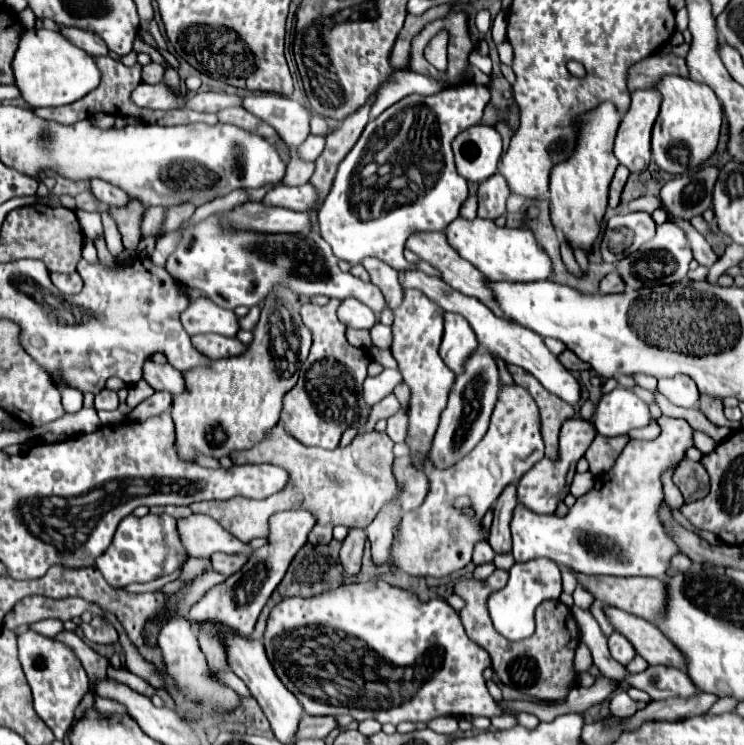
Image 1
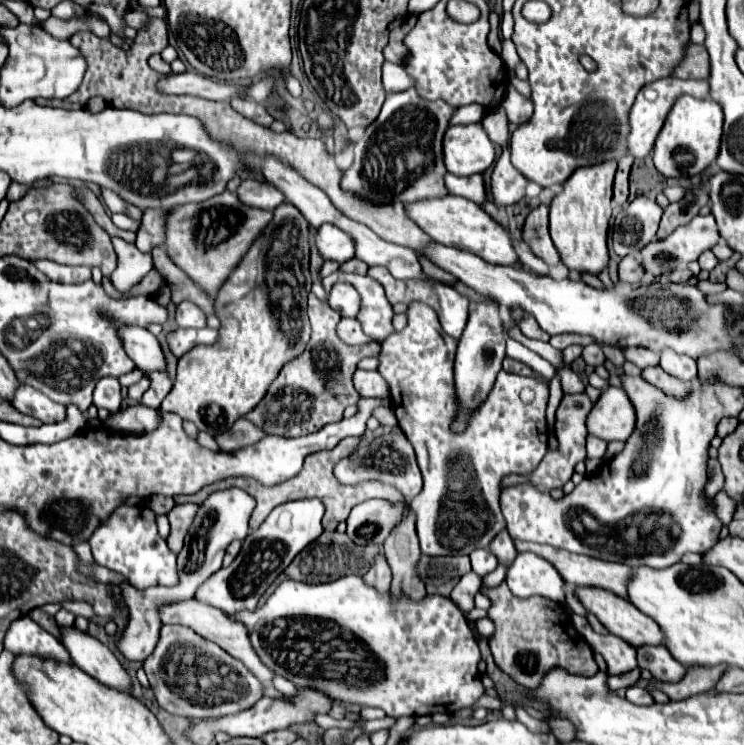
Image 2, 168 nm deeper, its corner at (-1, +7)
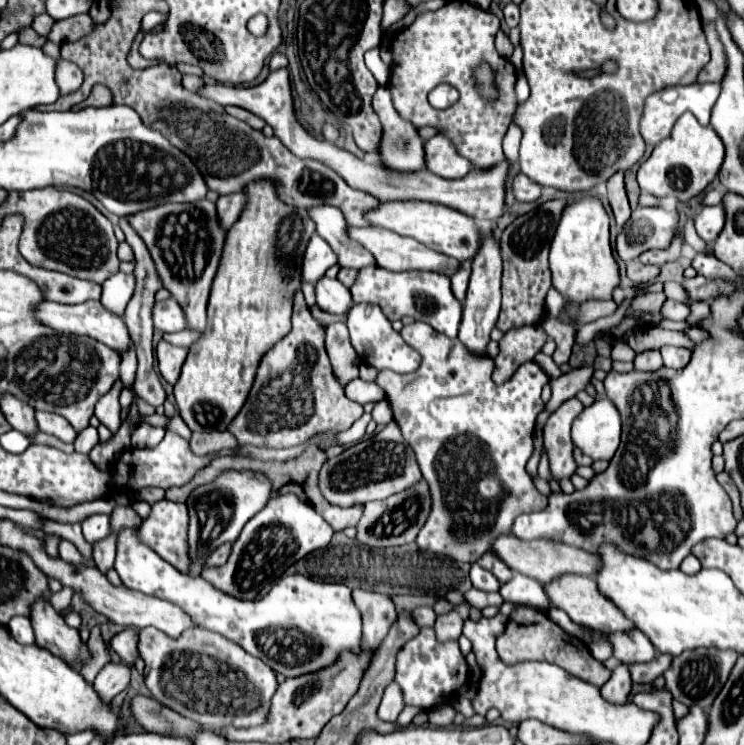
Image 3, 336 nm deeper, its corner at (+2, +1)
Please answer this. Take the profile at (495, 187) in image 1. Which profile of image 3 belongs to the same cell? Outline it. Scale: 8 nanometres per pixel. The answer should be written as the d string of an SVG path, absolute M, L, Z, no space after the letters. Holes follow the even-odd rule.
M517 173L513 177L513 187L511 189L513 189L513 197L517 201L525 201L525 203L527 201L537 201L539 195L541 195L541 187L523 173Z

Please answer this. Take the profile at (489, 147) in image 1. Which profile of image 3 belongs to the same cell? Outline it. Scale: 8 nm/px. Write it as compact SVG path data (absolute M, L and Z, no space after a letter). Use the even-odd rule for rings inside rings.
M435 135L427 141L427 169L443 179L459 179L473 169L473 163L457 151L449 137Z

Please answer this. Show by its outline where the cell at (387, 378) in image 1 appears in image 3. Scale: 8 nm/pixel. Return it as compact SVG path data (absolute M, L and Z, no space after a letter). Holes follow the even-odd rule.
M353 379L353 381L349 381L347 387L345 387L345 395L347 395L349 399L353 399L355 403L359 403L359 405L377 403L377 401L385 399L383 389L377 387L377 383L363 381L363 379Z

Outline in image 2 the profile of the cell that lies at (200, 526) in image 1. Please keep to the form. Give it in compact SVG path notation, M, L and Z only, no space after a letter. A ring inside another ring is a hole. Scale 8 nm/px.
M182 503L182 505L174 505L174 509L168 513L170 535L168 535L166 543L172 553L180 553L188 527L194 521L196 509L198 509L198 505L194 505L194 503Z

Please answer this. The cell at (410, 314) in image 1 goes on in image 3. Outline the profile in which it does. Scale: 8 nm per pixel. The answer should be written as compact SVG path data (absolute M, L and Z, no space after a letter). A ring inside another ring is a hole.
M423 321L405 325L401 329L401 337L407 345L419 351L419 369L407 375L383 369L379 371L375 383L385 391L393 419L399 425L403 439L413 449L423 479L431 491L431 513L419 531L417 545L423 551L475 563L485 551L491 549L499 535L511 533L515 515L547 507L547 497L535 489L525 465L535 451L533 431L537 415L545 409L541 389L549 377L535 361L529 361L523 363L523 367L519 367L519 371L507 383L495 385L491 379L493 359L471 357L458 338L437 337L433 327Z

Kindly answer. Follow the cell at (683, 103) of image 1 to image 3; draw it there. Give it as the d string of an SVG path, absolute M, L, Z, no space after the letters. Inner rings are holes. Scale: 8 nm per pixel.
M683 113L673 125L671 135L653 149L645 163L641 163L637 173L639 187L659 199L675 197L679 201L689 201L715 179L723 163L723 153L721 137L713 131L713 127L701 125L693 113Z

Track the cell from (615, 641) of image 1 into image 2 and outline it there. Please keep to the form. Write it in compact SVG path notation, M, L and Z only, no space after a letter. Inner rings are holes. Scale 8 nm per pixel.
M574 615L572 623L574 623L576 631L580 635L584 635L588 645L604 657L604 661L608 665L608 669L606 669L608 675L622 675L622 673L632 671L634 667L638 667L636 649L630 643L626 643L624 639L620 639L616 635L598 635L598 633L594 633L590 629L588 621L580 615Z

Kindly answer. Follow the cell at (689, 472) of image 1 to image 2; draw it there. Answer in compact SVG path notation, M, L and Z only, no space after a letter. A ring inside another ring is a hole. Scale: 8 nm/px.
M710 459L708 461L708 485L706 485L706 495L714 497L718 491L722 491L724 485L724 475L720 469L718 459Z

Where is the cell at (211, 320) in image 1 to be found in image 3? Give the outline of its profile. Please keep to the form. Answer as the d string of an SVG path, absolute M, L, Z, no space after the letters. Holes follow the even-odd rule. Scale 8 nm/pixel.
M173 297L155 303L155 307L153 307L153 323L163 333L175 333L175 331L187 329L185 313L179 307L179 303L175 303Z

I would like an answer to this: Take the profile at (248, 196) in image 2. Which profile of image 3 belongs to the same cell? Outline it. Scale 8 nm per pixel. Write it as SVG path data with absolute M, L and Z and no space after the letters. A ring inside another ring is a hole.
M243 191L221 195L217 199L217 207L219 207L219 219L223 219L223 227L229 229L241 217L245 205L247 205L247 195Z

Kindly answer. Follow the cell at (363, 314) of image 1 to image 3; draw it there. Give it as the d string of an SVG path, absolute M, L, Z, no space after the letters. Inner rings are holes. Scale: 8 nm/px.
M329 277L319 279L315 285L315 295L317 295L317 305L333 315L345 315L353 305L351 291L337 279Z

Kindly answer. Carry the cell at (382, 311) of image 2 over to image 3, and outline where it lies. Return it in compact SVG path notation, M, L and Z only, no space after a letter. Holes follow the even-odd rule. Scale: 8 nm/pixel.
M373 303L352 305L346 325L349 327L351 343L357 355L365 361L365 365L371 365L375 369L393 369L395 373L411 373L419 367L419 353L411 349L397 331L393 331L391 321L383 315L379 305L373 305Z

